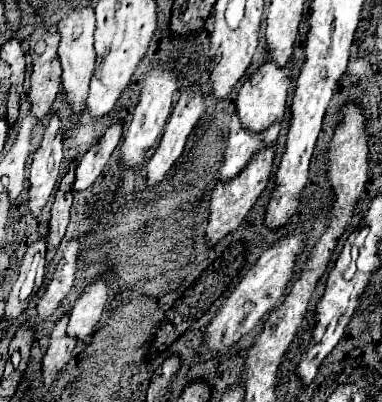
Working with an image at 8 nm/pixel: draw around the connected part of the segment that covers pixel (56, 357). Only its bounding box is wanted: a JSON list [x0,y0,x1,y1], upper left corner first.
[43,311,77,385]

